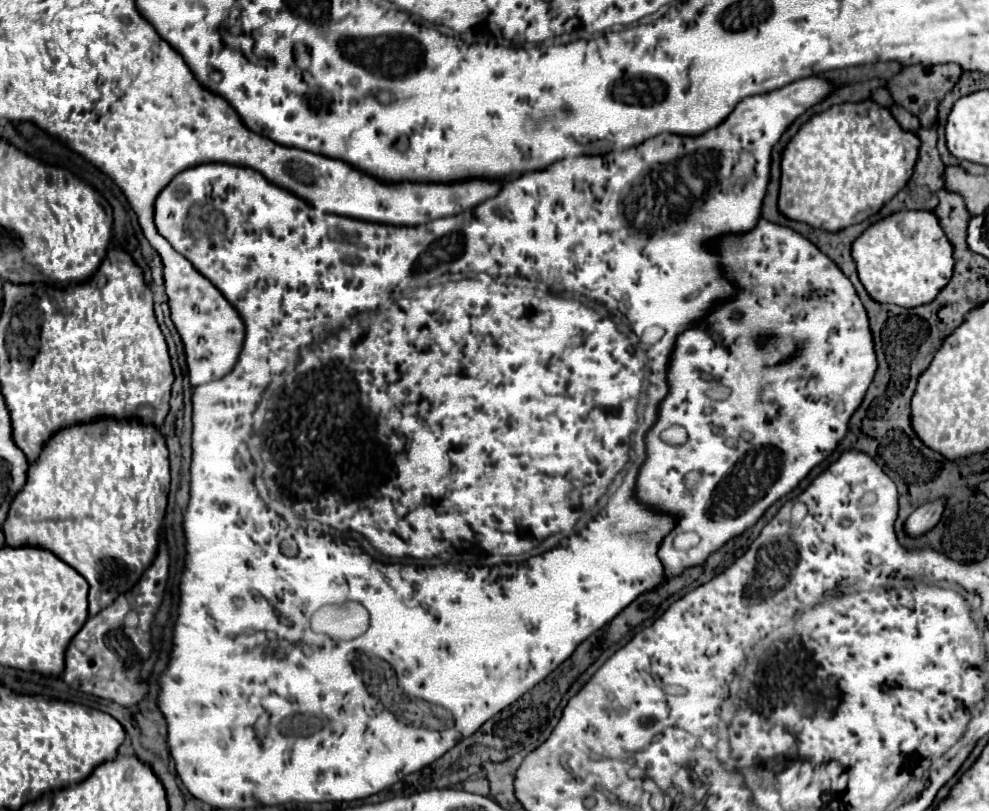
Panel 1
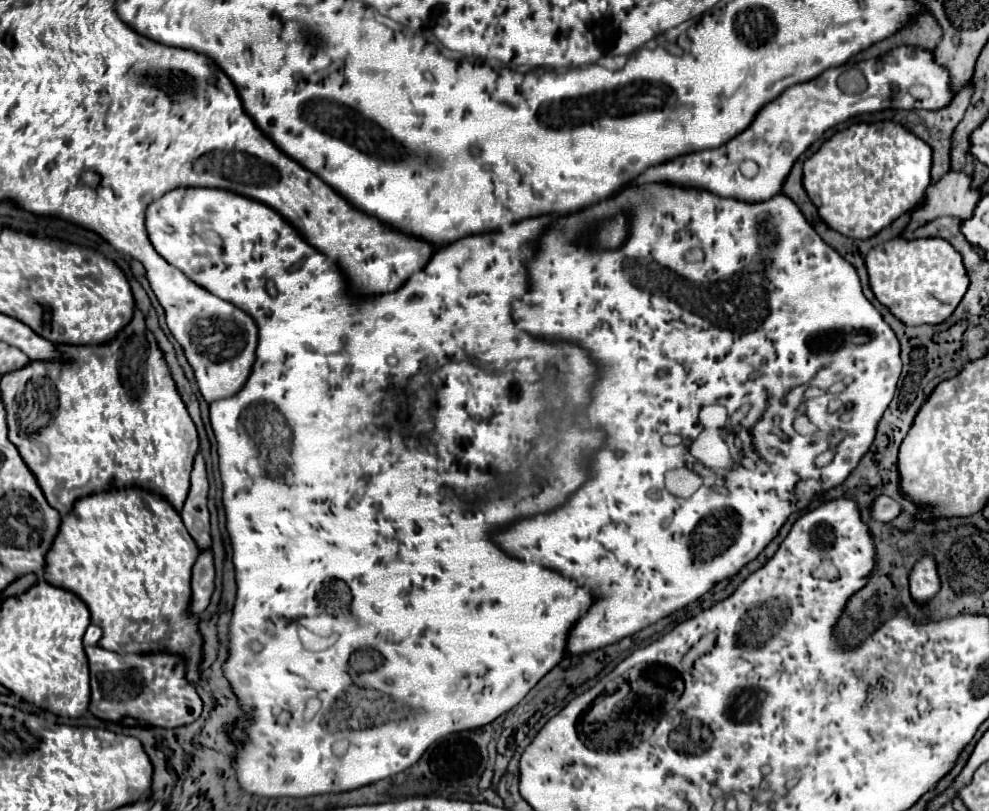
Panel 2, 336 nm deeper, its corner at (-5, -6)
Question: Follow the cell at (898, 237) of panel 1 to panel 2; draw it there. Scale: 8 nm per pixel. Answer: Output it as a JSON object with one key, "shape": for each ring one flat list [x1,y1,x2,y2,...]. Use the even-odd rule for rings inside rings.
{"shape":[[893,238,881,248,867,254,869,284,875,298,903,324,939,324,947,320,961,302,969,278,961,262,961,254,943,238]]}

